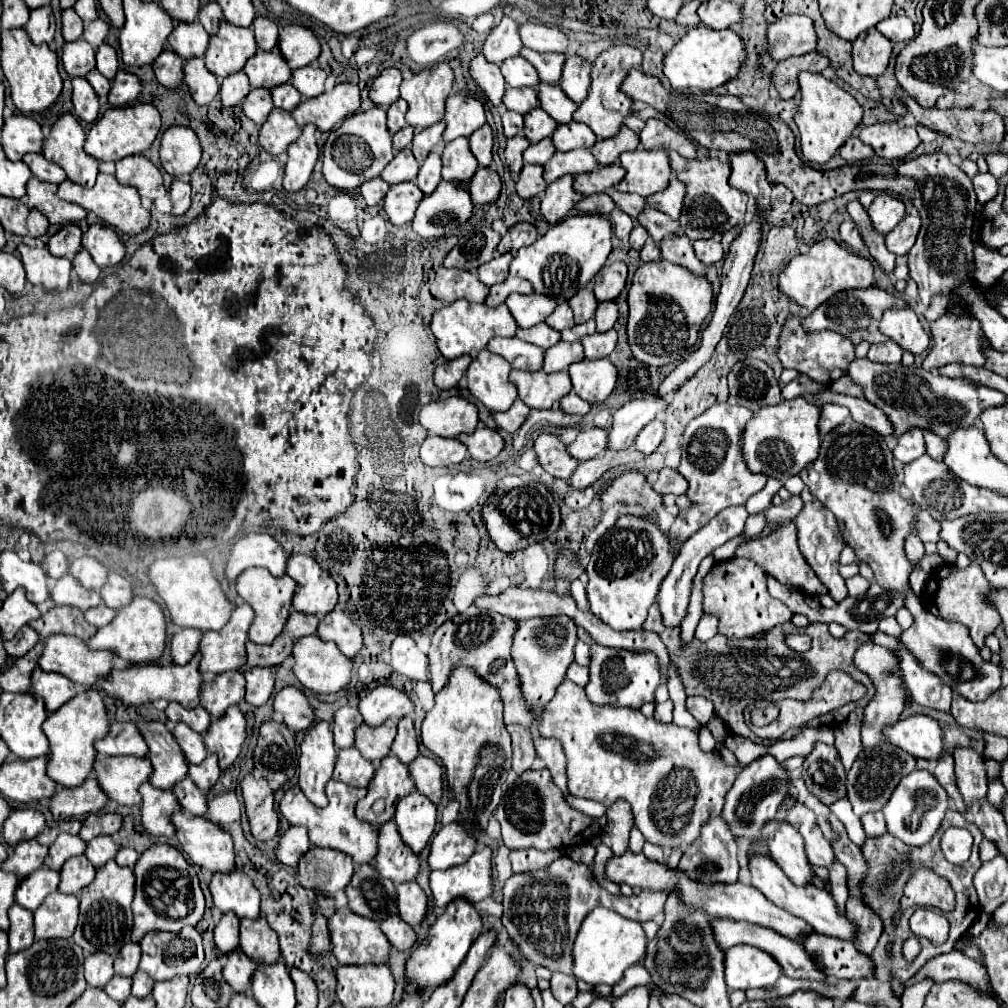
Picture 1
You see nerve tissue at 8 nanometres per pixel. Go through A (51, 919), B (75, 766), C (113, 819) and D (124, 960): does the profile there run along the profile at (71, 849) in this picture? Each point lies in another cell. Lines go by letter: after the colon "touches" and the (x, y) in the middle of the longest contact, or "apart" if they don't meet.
A: apart
B: apart
C: touches (82, 839)
D: apart

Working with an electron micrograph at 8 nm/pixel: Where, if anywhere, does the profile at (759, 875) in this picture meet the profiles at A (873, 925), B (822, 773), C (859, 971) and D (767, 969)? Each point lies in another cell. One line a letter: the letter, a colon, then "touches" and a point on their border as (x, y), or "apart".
A: touches (852, 923)
B: apart
C: touches (832, 936)
D: apart

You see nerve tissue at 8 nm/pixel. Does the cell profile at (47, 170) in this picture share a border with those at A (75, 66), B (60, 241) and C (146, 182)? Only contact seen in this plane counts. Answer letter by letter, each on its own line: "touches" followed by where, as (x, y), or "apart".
A: apart
B: apart
C: apart

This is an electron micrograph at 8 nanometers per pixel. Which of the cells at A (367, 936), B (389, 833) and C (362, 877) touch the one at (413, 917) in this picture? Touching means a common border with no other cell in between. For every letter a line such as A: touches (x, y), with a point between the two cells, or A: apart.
A: apart
B: touches (405, 881)
C: touches (395, 898)

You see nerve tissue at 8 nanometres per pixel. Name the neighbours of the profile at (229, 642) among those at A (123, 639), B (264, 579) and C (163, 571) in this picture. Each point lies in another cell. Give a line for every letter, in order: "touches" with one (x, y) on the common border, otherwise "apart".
A: apart
B: touches (252, 617)
C: touches (222, 626)

